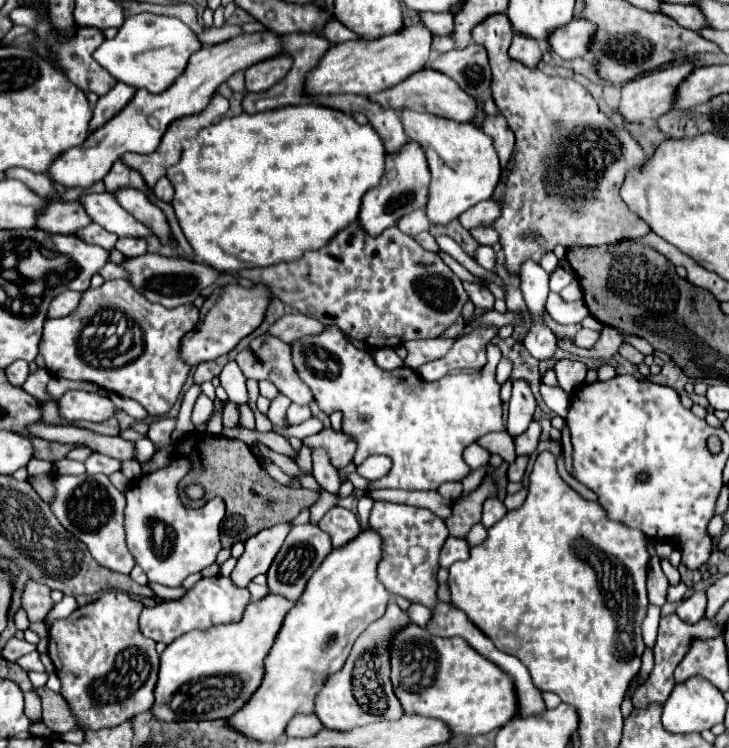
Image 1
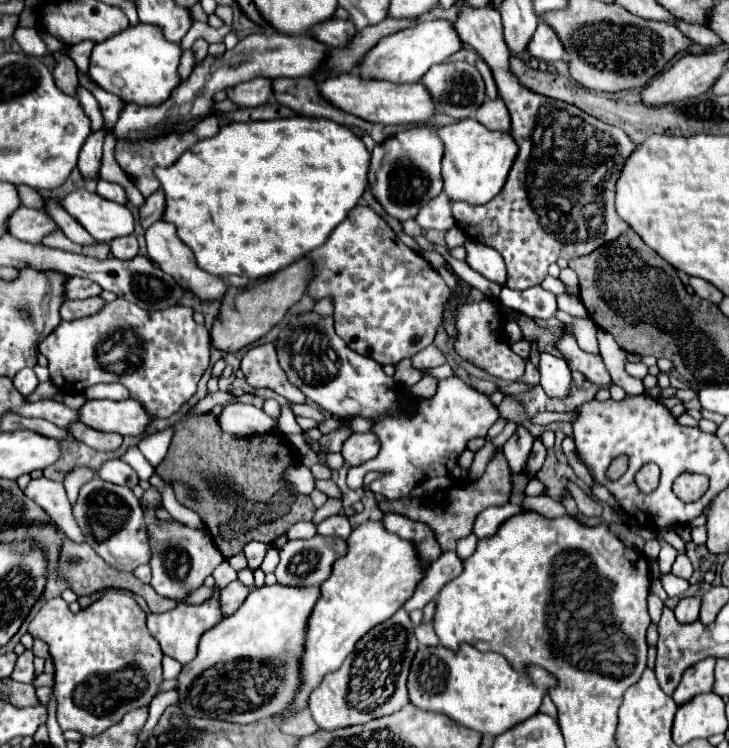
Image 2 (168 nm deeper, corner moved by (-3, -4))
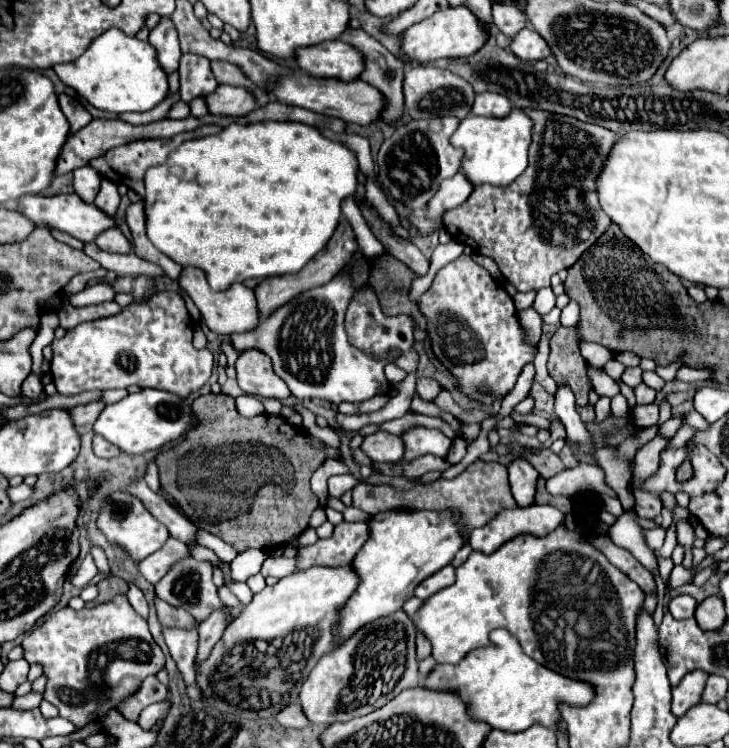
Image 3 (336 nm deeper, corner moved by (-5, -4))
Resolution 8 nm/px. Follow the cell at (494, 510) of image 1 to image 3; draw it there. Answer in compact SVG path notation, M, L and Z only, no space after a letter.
M517 506L501 510L485 526L475 528L469 536L473 550L491 554L507 540L519 534L547 536L563 522L563 514L553 506Z

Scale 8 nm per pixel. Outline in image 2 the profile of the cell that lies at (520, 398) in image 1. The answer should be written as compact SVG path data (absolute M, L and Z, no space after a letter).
M517 428L517 432L505 442L503 446L503 454L507 458L507 464L511 468L513 474L523 474L527 468L527 458L531 454L531 446L533 446L533 436L525 430L525 428Z

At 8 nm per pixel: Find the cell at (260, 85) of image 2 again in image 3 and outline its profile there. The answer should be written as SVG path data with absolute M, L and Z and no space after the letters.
M217 86L215 92L205 96L211 114L225 114L225 116L243 116L255 110L257 102L255 96L241 86Z

